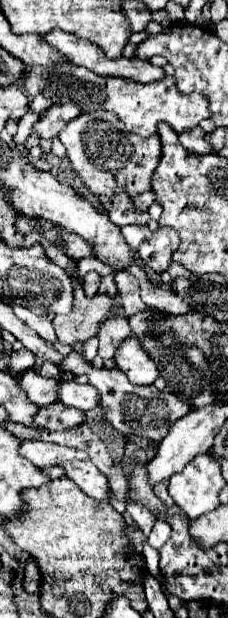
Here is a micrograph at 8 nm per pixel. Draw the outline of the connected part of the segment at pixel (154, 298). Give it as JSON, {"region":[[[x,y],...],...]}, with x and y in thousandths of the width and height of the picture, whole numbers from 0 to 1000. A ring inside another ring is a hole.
{"region":[[[561,432],[561,442],[614,455],[614,477],[640,484],[640,494],[746,510],[798,510],[833,503],[833,490],[754,477],[719,464],[702,464],[675,451],[649,458],[649,439],[614,439],[614,432]]]}

